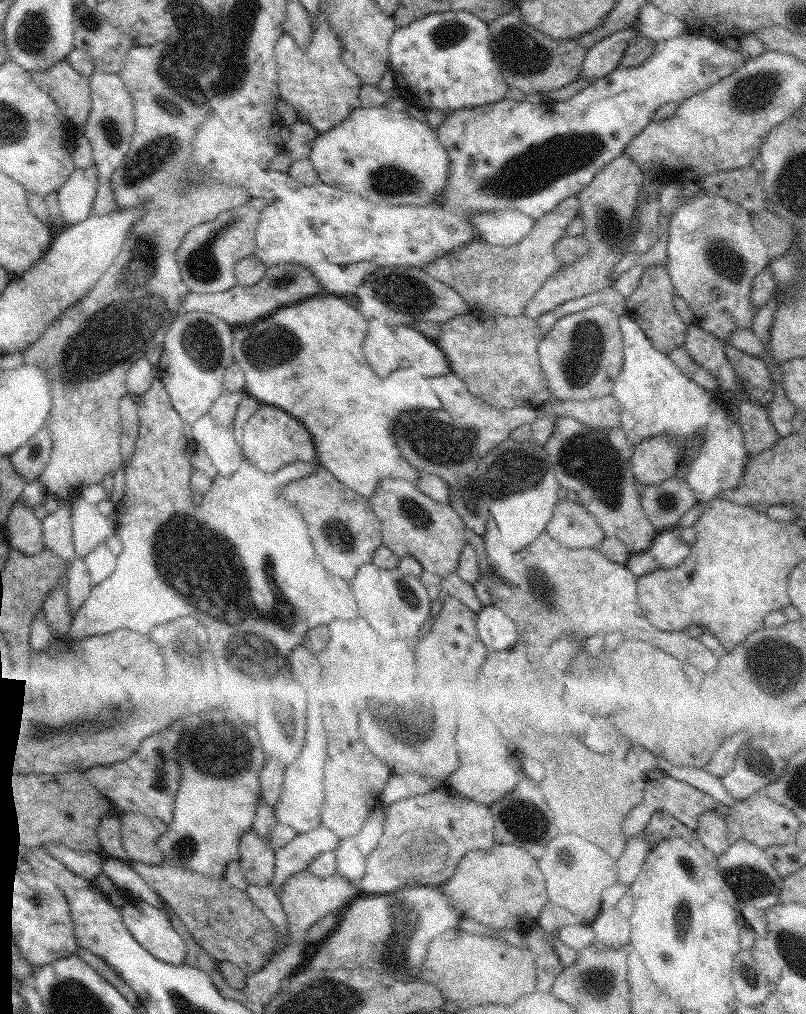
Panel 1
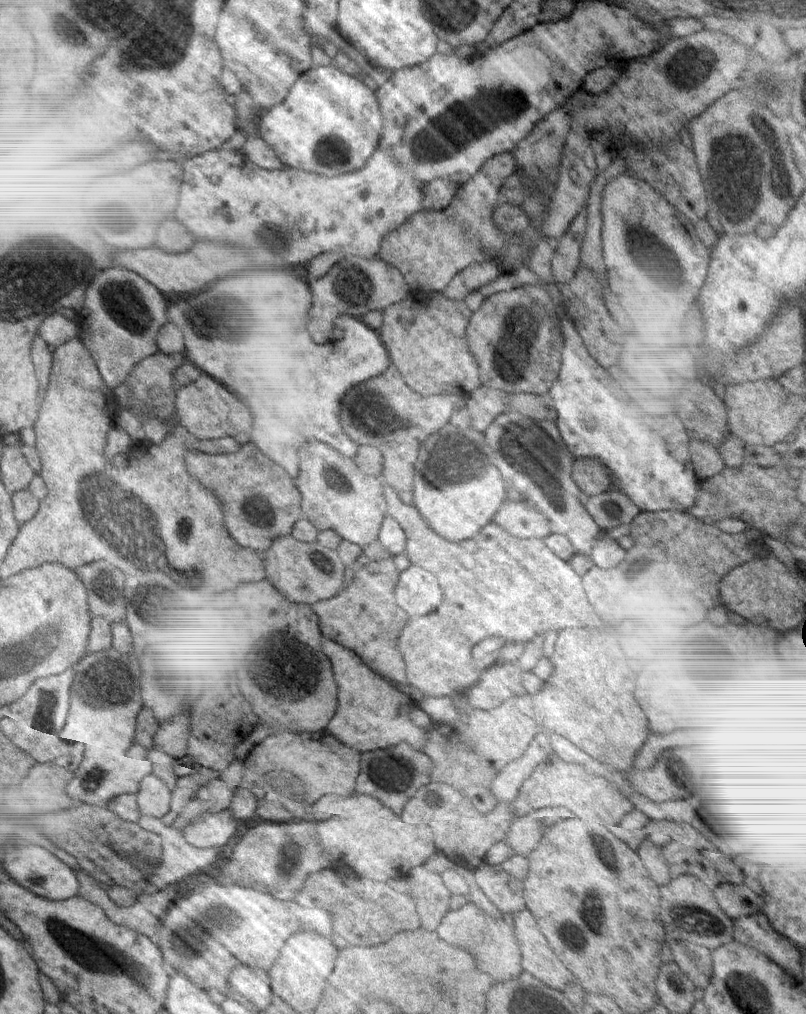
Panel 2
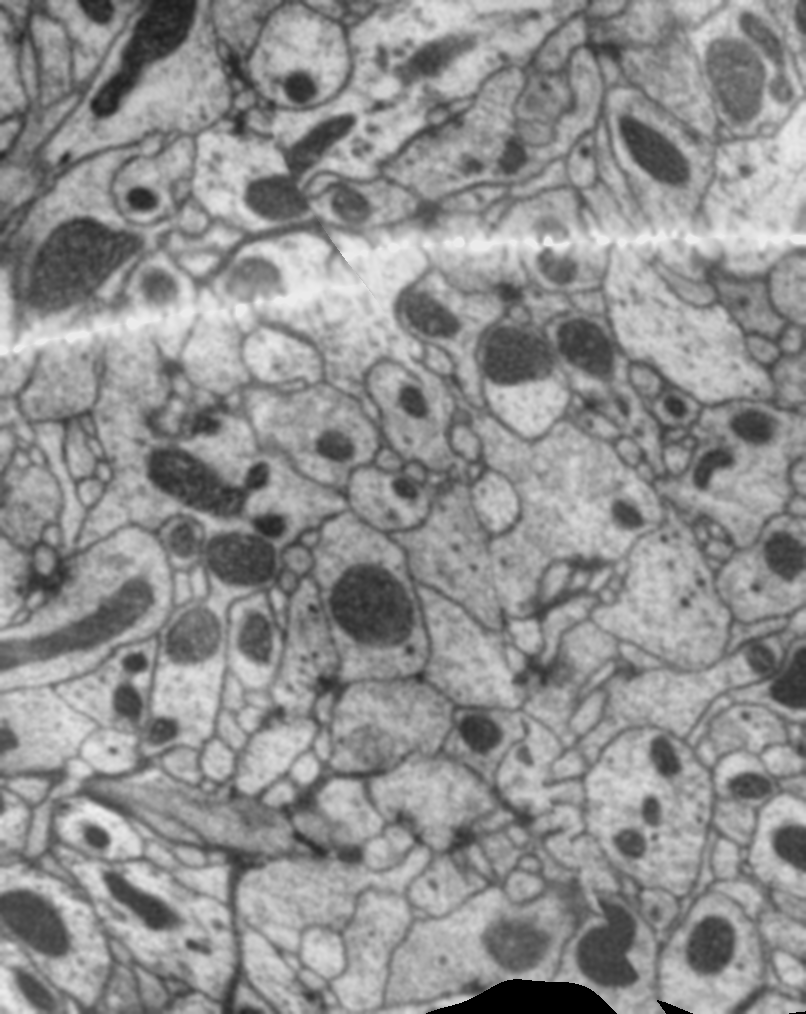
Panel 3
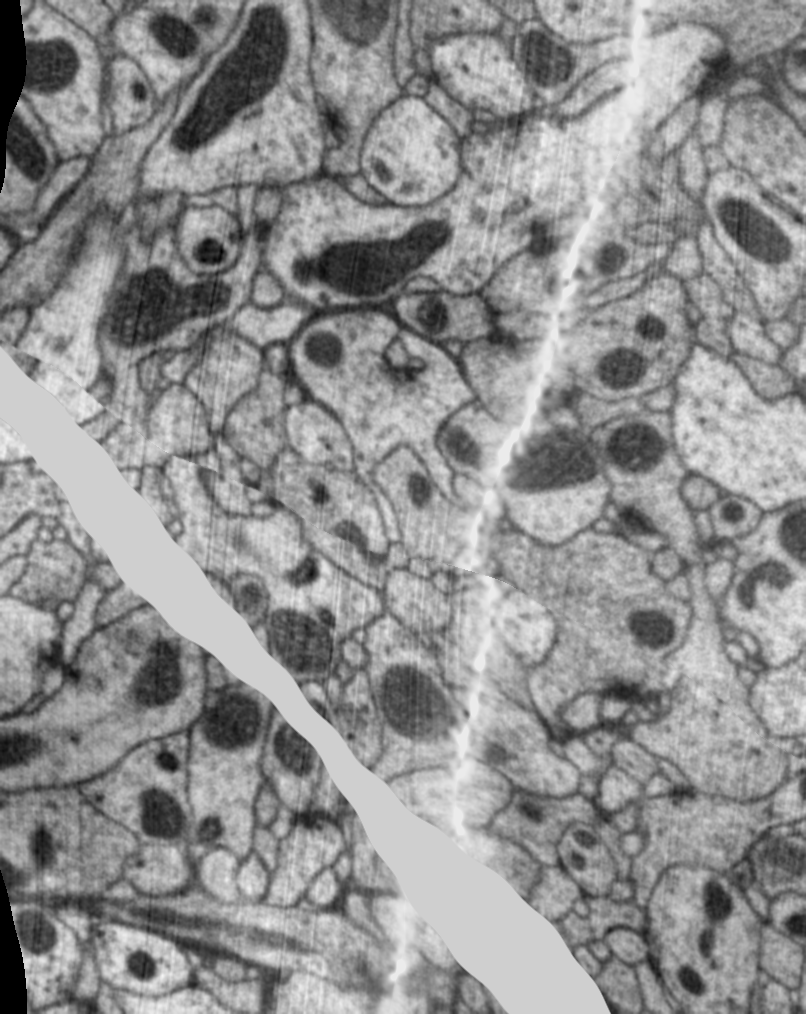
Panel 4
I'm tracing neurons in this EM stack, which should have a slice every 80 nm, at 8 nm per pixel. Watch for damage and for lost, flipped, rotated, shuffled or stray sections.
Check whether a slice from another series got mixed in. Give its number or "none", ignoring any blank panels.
none

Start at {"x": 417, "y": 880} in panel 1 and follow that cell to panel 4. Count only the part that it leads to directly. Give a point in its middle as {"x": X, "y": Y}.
{"x": 431, "y": 810}

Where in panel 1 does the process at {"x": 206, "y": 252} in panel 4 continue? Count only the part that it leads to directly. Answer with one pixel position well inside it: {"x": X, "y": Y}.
{"x": 208, "y": 255}

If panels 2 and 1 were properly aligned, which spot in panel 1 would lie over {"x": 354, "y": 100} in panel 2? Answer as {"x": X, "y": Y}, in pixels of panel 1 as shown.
{"x": 408, "y": 135}

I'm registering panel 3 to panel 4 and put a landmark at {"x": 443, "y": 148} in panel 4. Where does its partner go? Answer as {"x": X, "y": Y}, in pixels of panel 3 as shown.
{"x": 326, "y": 46}

